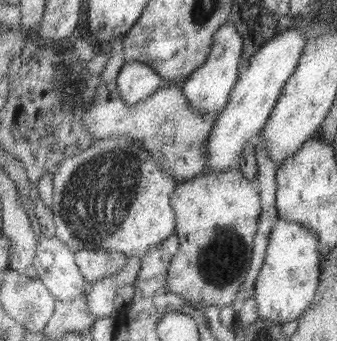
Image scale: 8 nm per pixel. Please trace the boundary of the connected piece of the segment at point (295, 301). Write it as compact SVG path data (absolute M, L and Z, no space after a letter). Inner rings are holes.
M279 219L268 236L265 259L254 282L258 317L280 325L296 320L314 302L321 279L321 264L317 236L299 222Z

